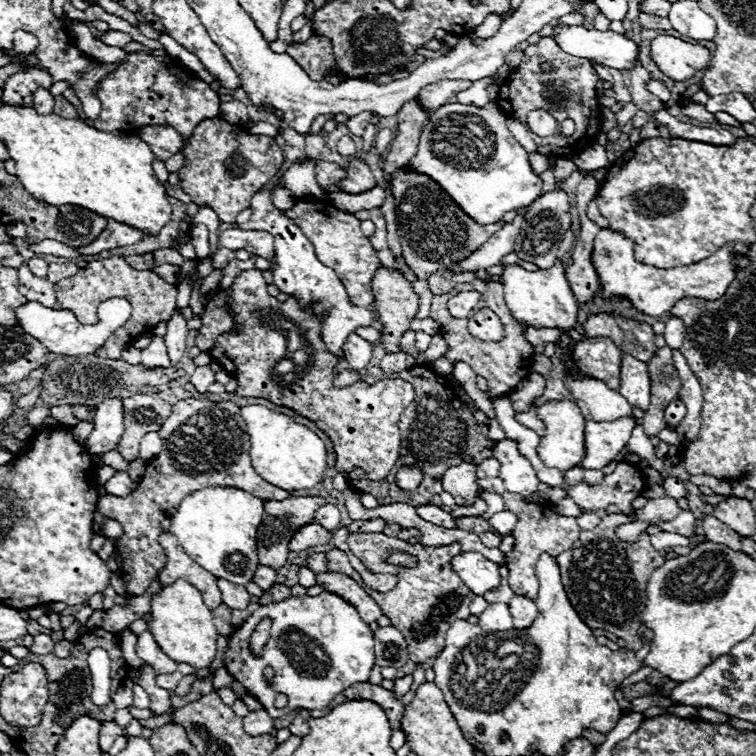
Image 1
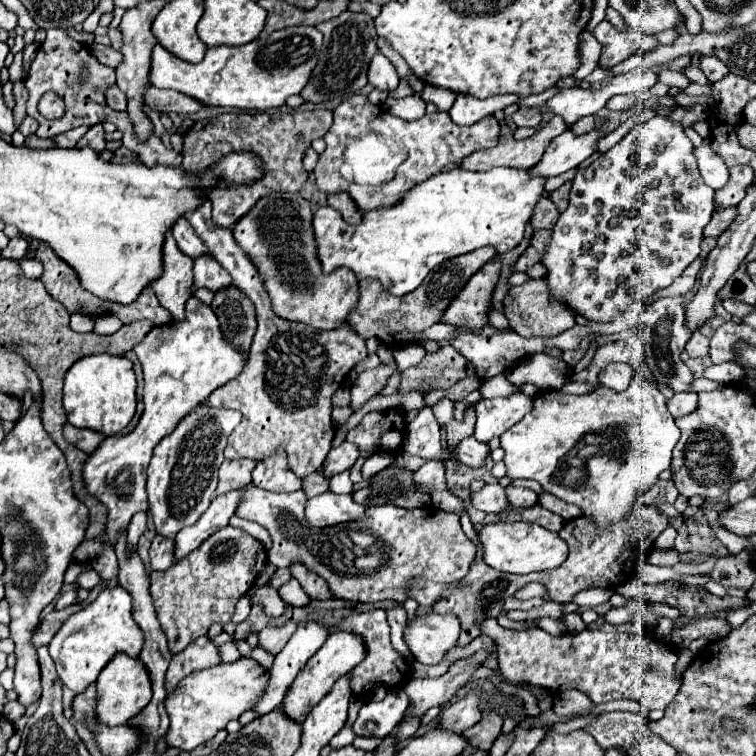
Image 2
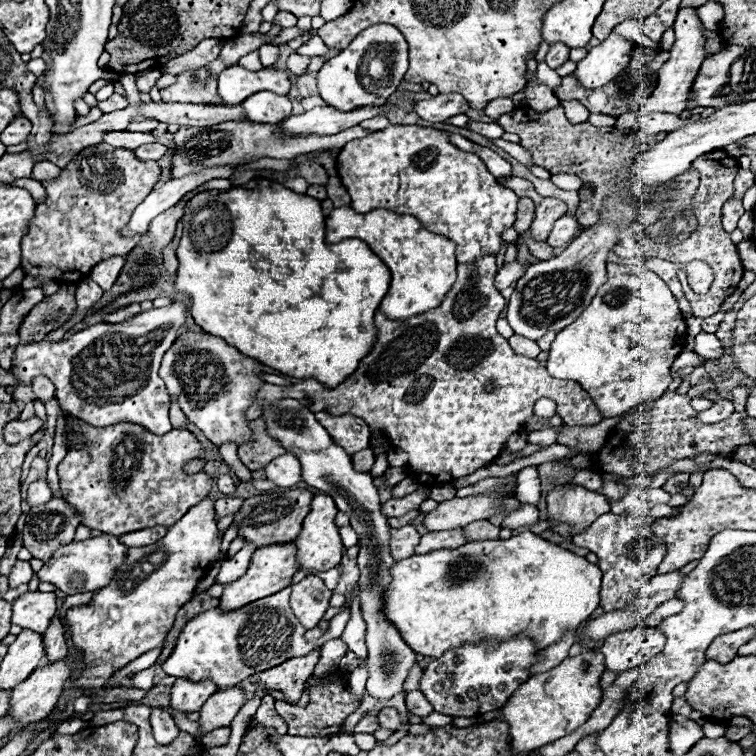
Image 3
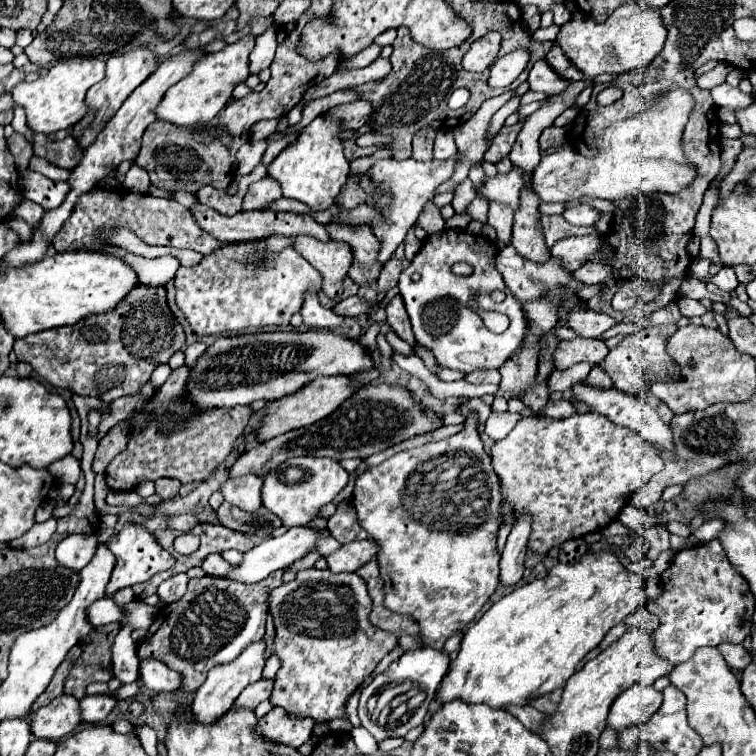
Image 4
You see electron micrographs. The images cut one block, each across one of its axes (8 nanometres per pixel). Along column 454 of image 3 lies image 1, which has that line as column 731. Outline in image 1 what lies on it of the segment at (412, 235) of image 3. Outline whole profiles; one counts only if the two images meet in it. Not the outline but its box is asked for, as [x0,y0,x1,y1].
[592,230,748,316]

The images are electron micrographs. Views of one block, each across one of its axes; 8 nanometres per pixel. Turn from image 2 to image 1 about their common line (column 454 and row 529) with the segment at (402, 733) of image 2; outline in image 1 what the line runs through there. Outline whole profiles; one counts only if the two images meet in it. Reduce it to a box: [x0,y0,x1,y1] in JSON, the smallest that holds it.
[660,510,696,536]

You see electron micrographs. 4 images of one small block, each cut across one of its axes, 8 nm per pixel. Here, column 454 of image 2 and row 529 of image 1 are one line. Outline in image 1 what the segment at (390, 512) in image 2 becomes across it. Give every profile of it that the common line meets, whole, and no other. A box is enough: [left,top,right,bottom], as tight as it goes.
[478,476,582,600]

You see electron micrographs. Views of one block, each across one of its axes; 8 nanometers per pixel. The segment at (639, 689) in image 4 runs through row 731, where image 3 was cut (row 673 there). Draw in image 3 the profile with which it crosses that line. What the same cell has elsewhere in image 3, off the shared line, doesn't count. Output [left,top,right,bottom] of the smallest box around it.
[600,624,666,674]

